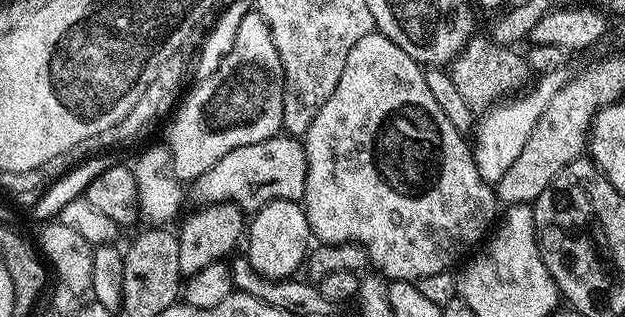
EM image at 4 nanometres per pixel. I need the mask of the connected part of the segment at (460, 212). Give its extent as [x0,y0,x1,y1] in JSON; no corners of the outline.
[304,33,500,281]

